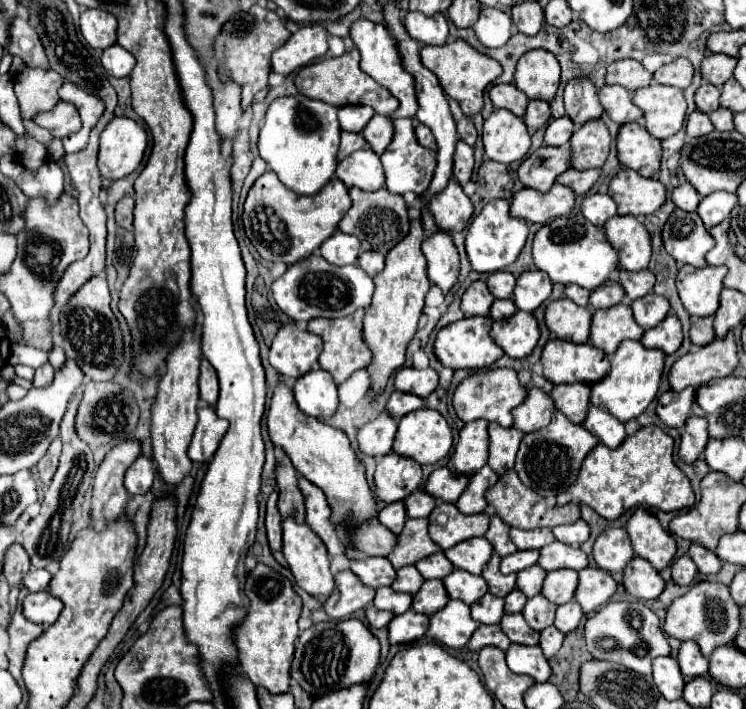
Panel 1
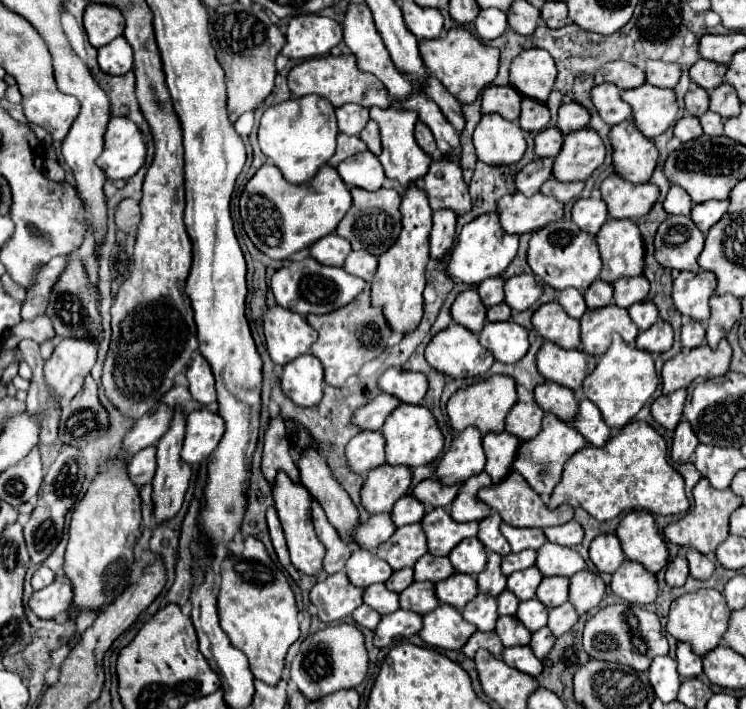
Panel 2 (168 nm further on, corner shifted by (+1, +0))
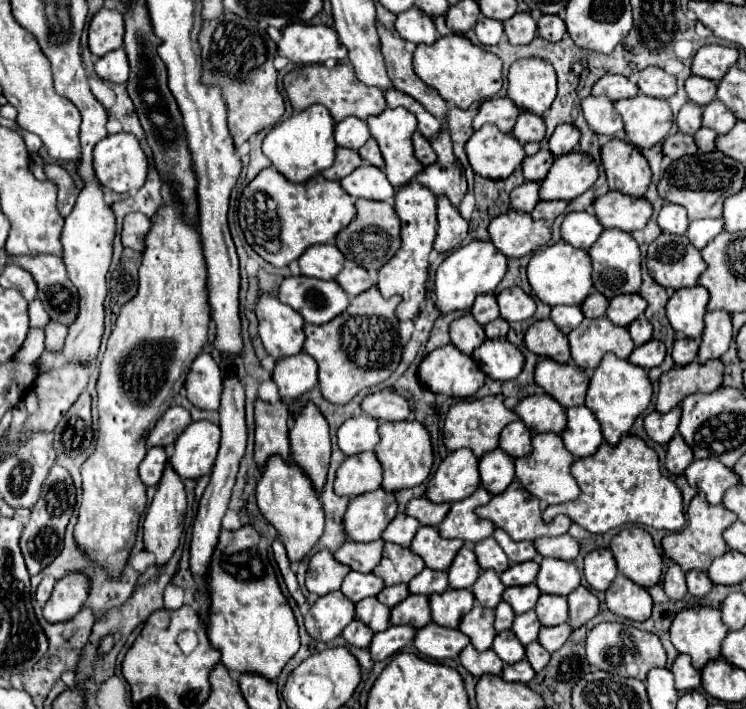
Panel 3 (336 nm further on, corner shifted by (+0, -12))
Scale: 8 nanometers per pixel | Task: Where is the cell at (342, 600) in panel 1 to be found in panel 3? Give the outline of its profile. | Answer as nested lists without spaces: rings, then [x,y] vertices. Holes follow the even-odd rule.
[[[340,590],[318,598],[304,616],[308,634],[314,640],[330,642],[354,620],[356,604],[352,604]]]

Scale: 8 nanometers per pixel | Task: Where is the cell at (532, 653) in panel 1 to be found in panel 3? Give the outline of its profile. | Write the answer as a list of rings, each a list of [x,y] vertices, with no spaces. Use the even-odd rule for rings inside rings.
[[[520,660],[520,662],[516,662],[516,664],[508,664],[506,668],[504,668],[504,672],[502,672],[502,678],[506,680],[506,682],[524,682],[524,684],[528,684],[532,678],[534,678],[534,670],[532,670],[532,666],[528,664],[528,660]]]

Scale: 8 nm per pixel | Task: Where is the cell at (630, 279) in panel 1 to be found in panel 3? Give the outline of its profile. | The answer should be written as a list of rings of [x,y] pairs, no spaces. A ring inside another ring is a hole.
[[[640,294],[632,296],[616,296],[610,300],[606,316],[616,324],[616,326],[628,326],[632,320],[642,316],[646,310],[646,300]]]

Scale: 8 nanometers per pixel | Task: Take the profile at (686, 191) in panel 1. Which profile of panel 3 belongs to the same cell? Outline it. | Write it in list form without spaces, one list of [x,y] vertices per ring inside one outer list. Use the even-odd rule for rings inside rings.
[[[664,204],[658,214],[658,226],[662,228],[662,232],[684,234],[688,228],[688,216],[686,216],[684,208],[680,208],[676,204]]]

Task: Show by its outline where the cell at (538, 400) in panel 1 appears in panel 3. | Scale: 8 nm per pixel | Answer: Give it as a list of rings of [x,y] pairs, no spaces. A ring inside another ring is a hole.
[[[522,420],[508,424],[500,434],[500,448],[508,452],[512,458],[520,458],[532,452],[532,434],[528,432]]]

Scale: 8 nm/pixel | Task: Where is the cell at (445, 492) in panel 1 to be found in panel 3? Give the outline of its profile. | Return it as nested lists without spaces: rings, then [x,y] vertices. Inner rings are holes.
[[[426,496],[410,500],[406,506],[406,514],[414,516],[416,520],[420,520],[420,524],[428,524],[428,526],[438,526],[446,518],[448,510],[450,510],[448,502],[436,504],[432,500],[428,500]]]

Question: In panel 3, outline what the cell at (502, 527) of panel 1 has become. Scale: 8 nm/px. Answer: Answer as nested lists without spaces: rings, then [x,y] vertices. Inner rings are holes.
[[[492,536],[480,540],[480,544],[474,544],[474,554],[476,554],[482,570],[492,568],[498,574],[502,574],[510,566],[508,556],[504,554],[504,550],[498,546],[498,542]]]

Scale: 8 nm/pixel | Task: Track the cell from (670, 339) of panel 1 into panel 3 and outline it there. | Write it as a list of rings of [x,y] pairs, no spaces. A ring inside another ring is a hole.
[[[650,340],[638,348],[634,348],[634,352],[630,354],[630,362],[636,364],[636,366],[642,366],[646,370],[654,368],[654,366],[660,366],[666,358],[666,346],[664,342],[660,340]]]

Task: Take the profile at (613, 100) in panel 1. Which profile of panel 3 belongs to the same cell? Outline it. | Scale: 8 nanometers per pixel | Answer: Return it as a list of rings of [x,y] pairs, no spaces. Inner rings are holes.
[[[588,96],[582,100],[582,112],[586,122],[596,134],[606,136],[624,136],[624,122],[614,110],[612,102],[604,96]]]

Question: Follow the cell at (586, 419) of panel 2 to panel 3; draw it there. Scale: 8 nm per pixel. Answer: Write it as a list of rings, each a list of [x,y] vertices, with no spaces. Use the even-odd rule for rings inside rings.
[[[576,406],[576,408],[568,408],[568,426],[562,432],[562,440],[564,446],[576,456],[592,456],[592,452],[596,452],[596,448],[602,444],[604,436],[602,436],[602,428],[600,422],[596,420],[596,416],[592,414],[592,410],[588,410],[586,406]]]

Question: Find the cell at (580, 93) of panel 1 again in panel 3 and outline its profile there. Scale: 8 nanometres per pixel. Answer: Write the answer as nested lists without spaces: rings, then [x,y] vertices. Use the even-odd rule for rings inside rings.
[[[560,124],[552,138],[550,138],[550,152],[554,156],[562,156],[574,150],[574,146],[578,146],[580,142],[580,130],[572,124]]]

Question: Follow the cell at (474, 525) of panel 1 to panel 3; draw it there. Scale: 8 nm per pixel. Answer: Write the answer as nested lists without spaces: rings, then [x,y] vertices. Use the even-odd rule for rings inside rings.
[[[422,526],[414,540],[412,540],[412,550],[422,556],[428,568],[432,570],[448,570],[452,564],[454,556],[458,550],[464,546],[464,540],[446,540],[438,534],[438,528],[432,526]]]

